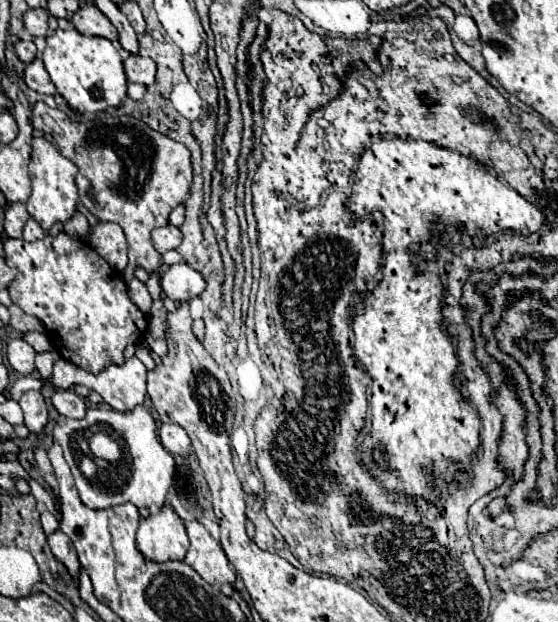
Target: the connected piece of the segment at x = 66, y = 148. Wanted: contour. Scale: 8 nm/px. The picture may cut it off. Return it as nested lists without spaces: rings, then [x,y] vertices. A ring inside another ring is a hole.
[[[36,102],[32,106],[32,124],[36,130],[52,134],[60,154],[78,166],[76,184],[80,202],[98,216],[100,222],[122,226],[130,256],[130,264],[122,272],[124,281],[128,284],[134,278],[136,268],[144,268],[148,274],[158,272],[162,266],[162,254],[152,246],[150,232],[166,226],[168,214],[190,196],[190,150],[166,134],[152,130],[134,116],[108,116],[104,120],[74,122],[64,112],[50,108],[44,102]]]

